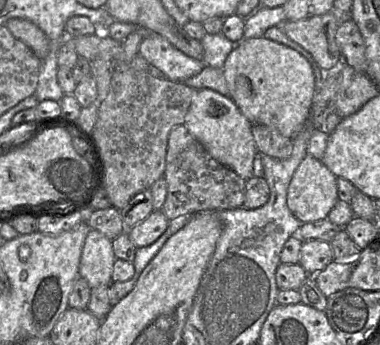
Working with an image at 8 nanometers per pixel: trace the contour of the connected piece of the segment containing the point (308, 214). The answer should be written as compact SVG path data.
M307 155L298 165L287 191L287 205L301 222L326 219L338 202L337 177L321 160Z

